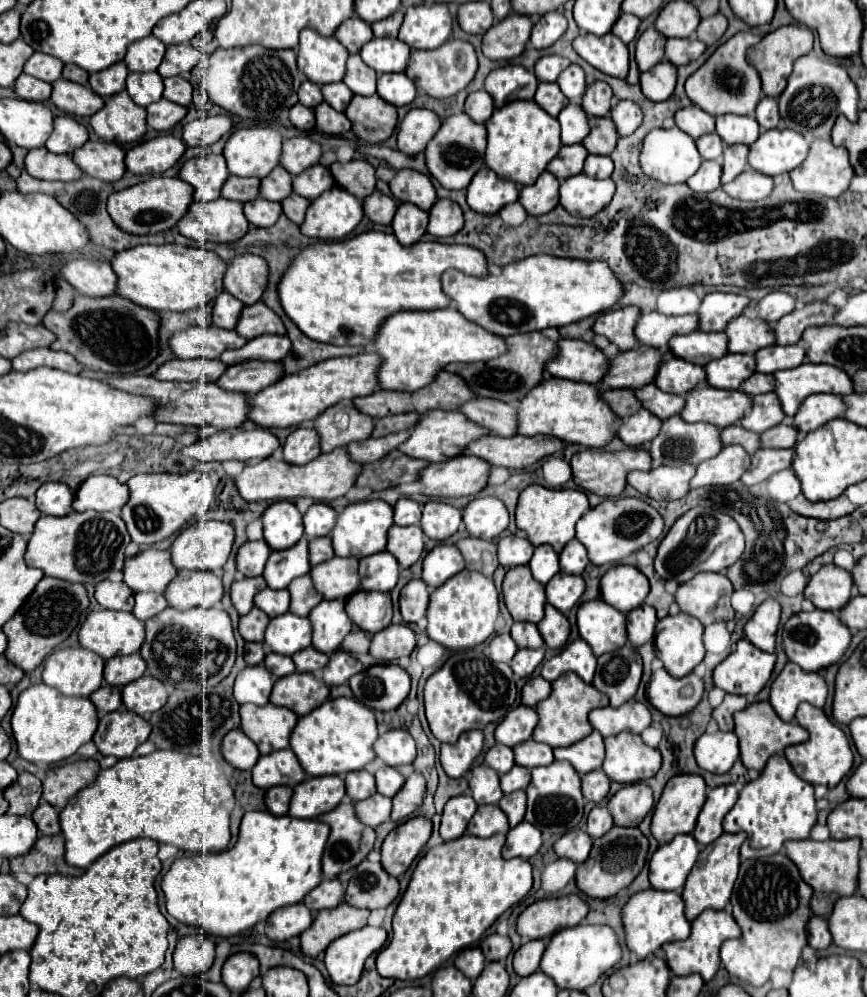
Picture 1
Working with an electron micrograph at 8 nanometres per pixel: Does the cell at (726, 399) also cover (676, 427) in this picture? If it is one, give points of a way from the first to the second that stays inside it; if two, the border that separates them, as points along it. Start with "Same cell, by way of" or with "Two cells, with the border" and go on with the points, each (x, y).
Two cells, with the border (680, 415), (682, 417), (682, 420), (685, 420), (686, 422), (710, 423), (714, 426), (719, 427), (721, 431)

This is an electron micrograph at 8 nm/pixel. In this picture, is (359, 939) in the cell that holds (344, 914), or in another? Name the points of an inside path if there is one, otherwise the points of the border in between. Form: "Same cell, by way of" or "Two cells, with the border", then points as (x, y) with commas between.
Two cells, with the border (323, 955), (330, 942), (368, 925)

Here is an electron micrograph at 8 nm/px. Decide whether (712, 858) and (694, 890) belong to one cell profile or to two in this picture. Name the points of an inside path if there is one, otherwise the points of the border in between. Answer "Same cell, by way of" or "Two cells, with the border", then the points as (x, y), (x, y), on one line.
Same cell, by way of (695, 883)

